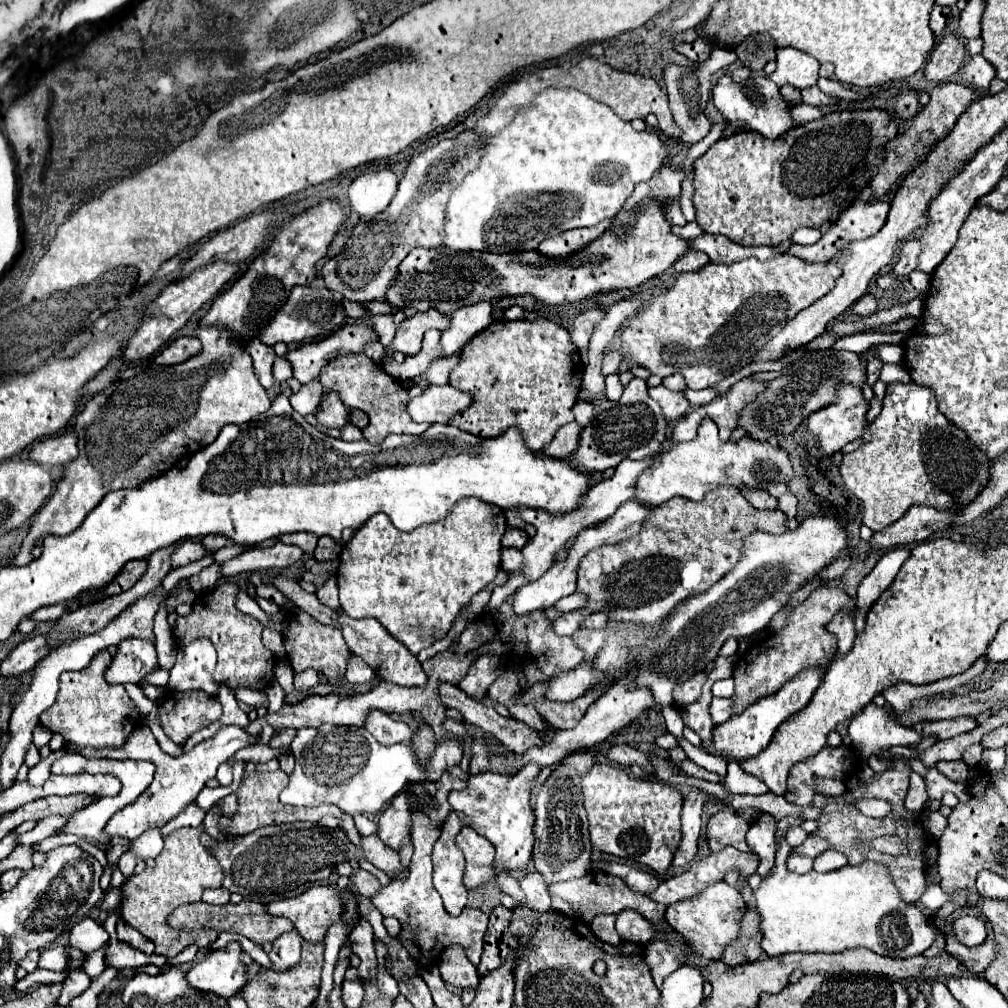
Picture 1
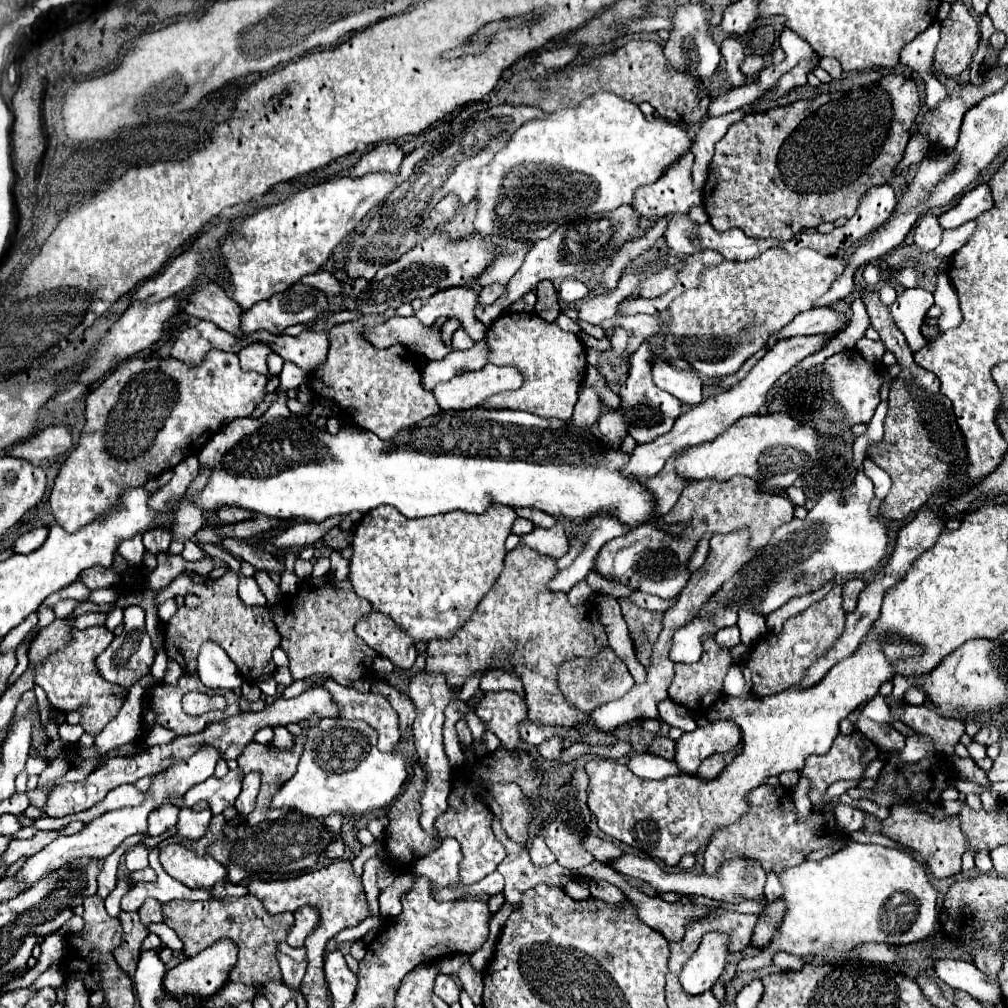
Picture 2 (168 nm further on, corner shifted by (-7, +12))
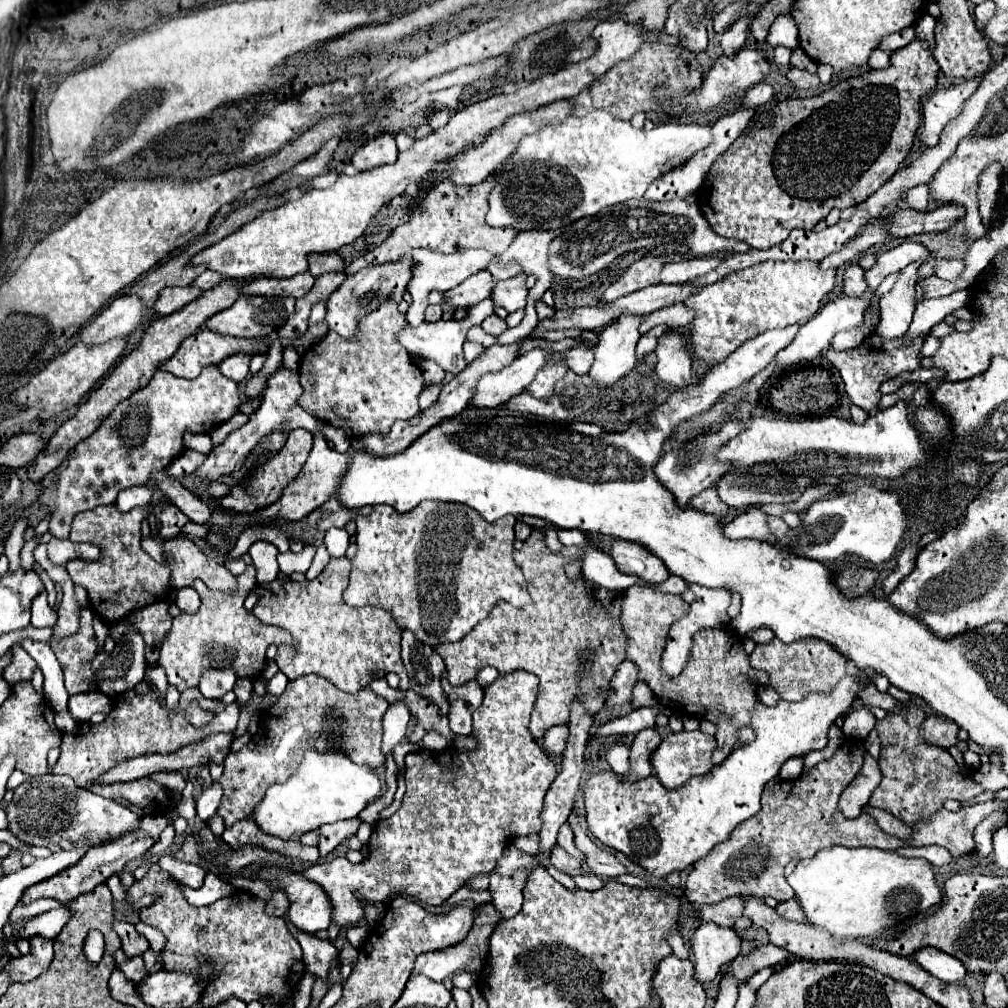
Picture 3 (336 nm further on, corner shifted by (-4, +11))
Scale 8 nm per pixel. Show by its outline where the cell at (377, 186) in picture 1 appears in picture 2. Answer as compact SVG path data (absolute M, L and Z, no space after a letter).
M380 144L374 150L366 152L354 166L354 176L364 176L370 172L390 172L396 174L402 164L404 152L396 144Z

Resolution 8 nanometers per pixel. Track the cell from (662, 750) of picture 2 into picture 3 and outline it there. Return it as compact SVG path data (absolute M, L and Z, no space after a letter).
M643 729L637 733L633 745L631 745L631 773L623 775L623 779L629 781L639 781L645 779L647 775L651 775L653 767L651 767L651 755L655 753L655 749L659 747L661 737L655 729Z

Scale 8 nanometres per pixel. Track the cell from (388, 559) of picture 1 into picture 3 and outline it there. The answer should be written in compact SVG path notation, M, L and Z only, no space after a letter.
M423 503L411 513L395 513L391 505L375 505L369 515L359 515L355 523L357 553L351 561L351 581L343 599L353 607L375 605L389 611L399 629L413 631L425 645L435 647L439 643L459 641L487 617L499 599L509 601L515 607L531 603L525 577L513 561L513 527L517 523L513 515L487 523L475 509L455 503Z

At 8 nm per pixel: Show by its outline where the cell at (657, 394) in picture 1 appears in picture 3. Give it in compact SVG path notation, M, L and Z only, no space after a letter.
M669 333L659 337L655 353L655 375L663 383L667 383L671 389L687 389L689 385L693 385L691 353L687 353L687 343L681 335Z

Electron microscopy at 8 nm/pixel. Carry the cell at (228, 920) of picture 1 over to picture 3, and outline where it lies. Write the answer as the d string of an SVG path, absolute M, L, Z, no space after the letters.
M157 863L149 869L149 873L141 881L135 881L131 885L127 899L135 901L135 899L139 899L147 893L159 895L159 901L155 905L143 909L139 913L139 917L141 917L143 923L159 929L167 937L167 947L161 953L163 967L167 971L195 971L197 969L197 959L195 959L197 953L203 953L203 955L207 955L209 959L215 961L215 967L213 967L215 979L207 985L205 993L201 995L201 1005L203 1007L215 1007L215 1005L219 1005L221 1001L227 1001L233 995L239 997L245 1003L259 1001L263 1005L281 1005L283 997L291 995L295 991L299 979L305 973L305 965L303 965L303 959L301 959L301 945L291 935L291 931L287 927L287 921L283 921L279 917L267 917L265 915L263 901L259 897L255 897L247 891L237 891L231 897L223 897L209 907L195 907L195 905L187 903L187 899L179 891L177 883L167 873L163 873L157 867Z

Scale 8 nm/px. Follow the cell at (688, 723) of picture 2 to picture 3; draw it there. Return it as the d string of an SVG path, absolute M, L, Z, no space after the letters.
M637 681L637 685L633 687L633 701L631 703L633 703L635 709L639 709L639 707L657 707L659 705L655 693L643 681Z

